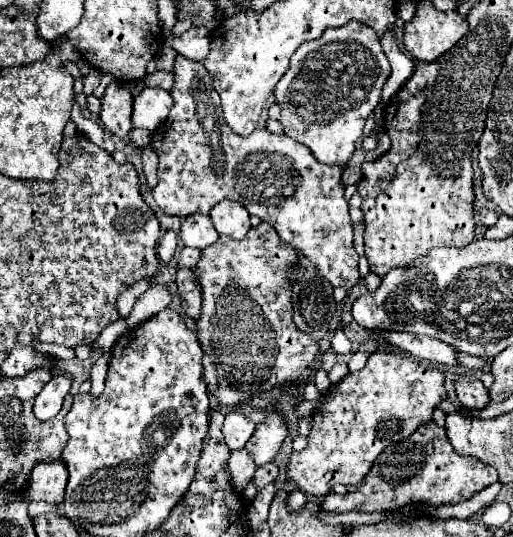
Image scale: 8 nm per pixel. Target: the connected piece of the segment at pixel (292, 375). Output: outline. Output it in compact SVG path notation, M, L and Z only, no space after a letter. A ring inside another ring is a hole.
M259 223L257 227L251 227L249 233L241 239L241 241L235 241L231 237L219 237L211 247L203 249L201 251L201 259L199 263L193 267L193 273L197 275L199 279L199 285L201 285L201 297L203 297L203 307L201 307L201 317L195 321L197 325L197 339L201 343L201 349L203 349L203 377L205 377L205 383L207 383L207 391L225 407L231 407L231 405L237 405L237 403L243 403L243 401L249 401L253 399L255 395L263 393L263 391L271 391L271 389L277 389L277 387L283 387L283 385L301 385L307 375L309 375L309 363L313 361L313 357L317 355L319 351L319 343L309 335L309 333L303 333L301 329L295 327L293 323L293 305L291 305L291 289L293 289L293 271L297 269L293 263L299 261L299 253L295 251L295 247L287 245L285 241L281 241L281 237L275 233L275 227L271 227L269 223Z

